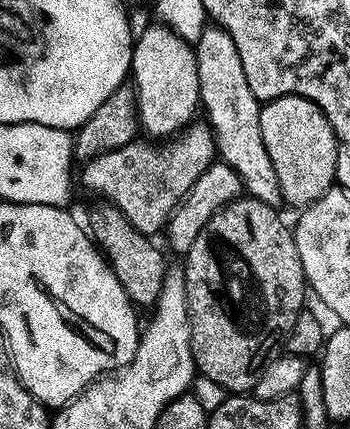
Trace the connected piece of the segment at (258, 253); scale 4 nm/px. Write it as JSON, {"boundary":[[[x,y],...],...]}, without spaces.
{"boundary":[[[237,198],[220,209],[218,222],[213,219],[194,238],[183,257],[186,302],[192,327],[192,356],[195,371],[213,380],[228,394],[248,394],[255,389],[256,377],[277,351],[276,343],[287,337],[298,314],[305,311],[306,281],[297,264],[296,241],[291,227],[280,221],[273,205]]]}

